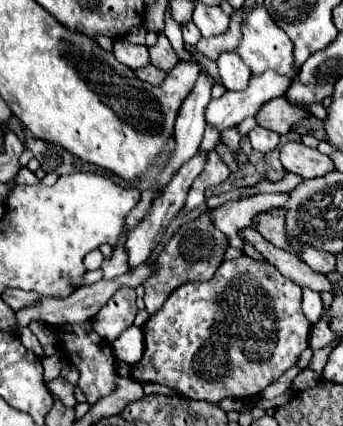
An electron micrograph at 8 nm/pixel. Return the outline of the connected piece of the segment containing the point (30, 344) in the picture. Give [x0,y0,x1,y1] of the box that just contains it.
[17,327,44,357]

